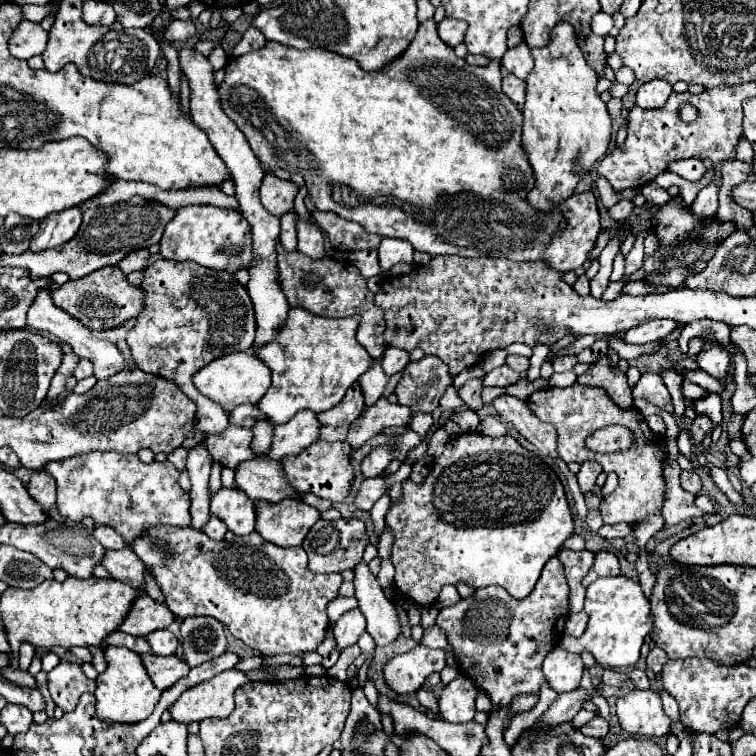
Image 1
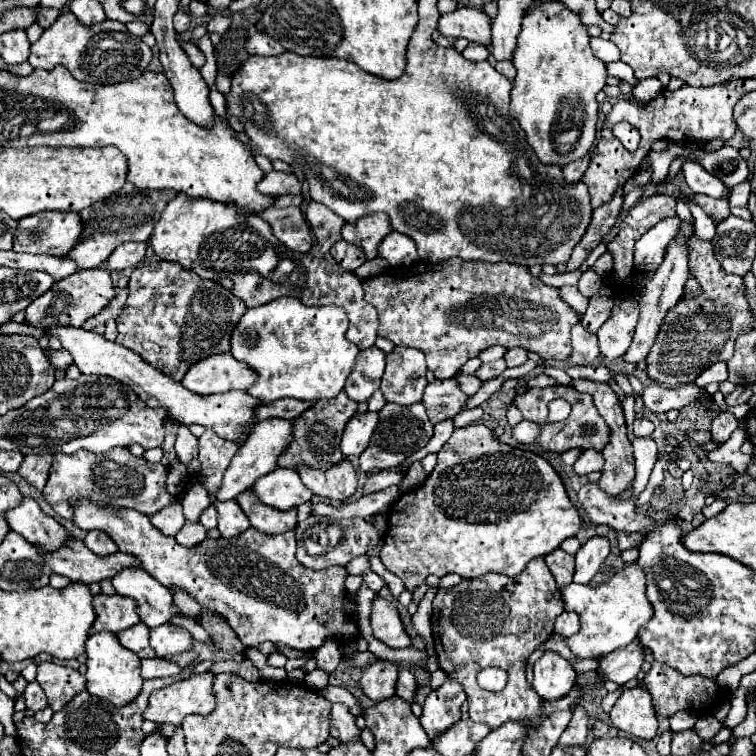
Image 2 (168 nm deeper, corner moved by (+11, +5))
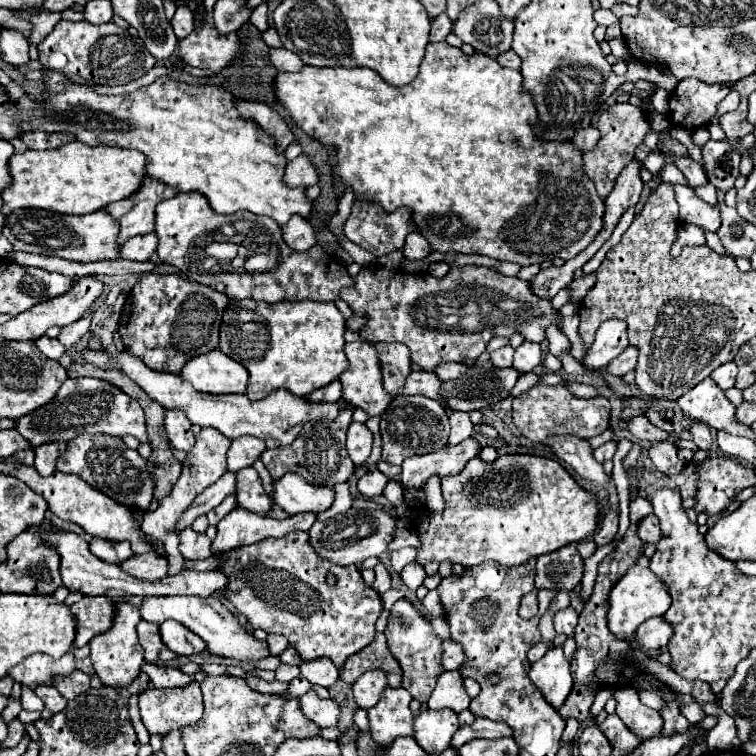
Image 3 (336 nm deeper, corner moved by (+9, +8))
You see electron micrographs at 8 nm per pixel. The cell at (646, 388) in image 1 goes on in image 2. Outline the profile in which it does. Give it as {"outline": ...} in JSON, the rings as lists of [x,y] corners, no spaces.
{"outline":[[[650,383],[644,387],[642,393],[642,403],[646,409],[654,413],[666,413],[670,409],[682,409],[690,405],[692,401],[702,401],[708,409],[712,409],[712,403],[704,401],[704,389],[696,385],[682,385],[676,389],[660,387],[660,383]]]}

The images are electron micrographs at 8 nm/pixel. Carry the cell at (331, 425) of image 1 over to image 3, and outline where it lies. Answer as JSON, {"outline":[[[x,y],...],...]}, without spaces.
{"outline":[[[346,408],[334,422],[318,420],[308,422],[294,444],[286,448],[272,448],[262,454],[262,462],[268,468],[272,480],[280,480],[286,472],[300,474],[308,484],[314,486],[334,486],[338,482],[346,482],[354,474],[354,464],[346,452],[346,430],[352,422],[352,408]]]}

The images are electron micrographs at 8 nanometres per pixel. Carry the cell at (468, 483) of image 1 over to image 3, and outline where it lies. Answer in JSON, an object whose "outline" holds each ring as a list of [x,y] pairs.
{"outline":[[[506,454],[498,460],[494,460],[492,464],[484,464],[480,458],[474,458],[470,460],[470,464],[466,464],[466,468],[458,474],[458,476],[446,476],[442,478],[442,494],[444,494],[444,500],[446,500],[446,508],[442,514],[424,514],[420,516],[420,522],[418,522],[418,532],[420,532],[420,542],[422,542],[422,548],[418,550],[418,556],[416,556],[416,562],[418,564],[428,564],[432,560],[436,562],[444,562],[444,560],[450,560],[452,564],[462,564],[462,566],[476,566],[480,562],[486,562],[486,560],[494,560],[502,566],[518,566],[518,564],[524,564],[526,560],[530,558],[538,558],[542,554],[550,554],[570,542],[582,542],[586,536],[590,536],[596,526],[598,526],[598,498],[584,490],[556,460],[550,460],[550,458],[540,458],[540,456],[530,456],[530,454]]]}

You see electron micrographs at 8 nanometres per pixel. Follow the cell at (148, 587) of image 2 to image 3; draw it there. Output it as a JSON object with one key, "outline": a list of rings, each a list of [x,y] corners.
{"outline":[[[148,596],[144,598],[144,604],[140,606],[140,614],[146,622],[162,624],[164,620],[172,618],[186,628],[190,628],[194,634],[198,634],[206,642],[206,650],[214,656],[234,658],[240,662],[258,662],[262,658],[270,656],[268,644],[262,640],[256,640],[252,634],[248,634],[238,618],[216,598],[200,598],[200,596]]]}

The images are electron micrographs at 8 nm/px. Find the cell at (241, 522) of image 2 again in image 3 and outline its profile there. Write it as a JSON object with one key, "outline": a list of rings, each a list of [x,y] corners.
{"outline":[[[236,508],[220,520],[218,534],[212,540],[212,552],[222,554],[240,546],[256,544],[266,538],[280,538],[294,530],[310,530],[314,524],[314,514],[298,514],[286,520],[274,520],[270,516],[258,516],[244,508]]]}

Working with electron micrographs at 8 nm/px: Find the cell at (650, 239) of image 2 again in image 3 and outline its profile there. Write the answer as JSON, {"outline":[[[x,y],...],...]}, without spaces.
{"outline":[[[680,224],[678,226],[678,242],[674,244],[674,254],[678,254],[684,246],[702,246],[706,244],[704,230],[694,224]]]}

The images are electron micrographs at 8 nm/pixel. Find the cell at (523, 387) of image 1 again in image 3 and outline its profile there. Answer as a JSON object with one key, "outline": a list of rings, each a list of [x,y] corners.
{"outline":[[[572,382],[572,384],[568,384],[566,388],[568,388],[574,396],[578,396],[578,398],[596,398],[596,396],[600,396],[598,388],[588,386],[588,384],[578,384],[578,382]]]}

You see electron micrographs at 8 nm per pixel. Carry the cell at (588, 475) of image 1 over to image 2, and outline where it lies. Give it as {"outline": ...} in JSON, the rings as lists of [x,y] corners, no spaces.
{"outline":[[[586,449],[580,453],[580,457],[576,459],[574,463],[574,473],[576,475],[588,475],[592,473],[594,469],[602,469],[604,465],[604,459],[598,451],[592,451],[592,449]]]}

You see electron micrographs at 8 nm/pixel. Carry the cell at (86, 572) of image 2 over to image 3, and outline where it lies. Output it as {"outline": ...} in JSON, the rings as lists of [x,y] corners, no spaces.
{"outline":[[[146,552],[146,554],[136,554],[130,560],[120,564],[122,570],[126,570],[128,574],[142,578],[142,580],[162,580],[164,576],[168,576],[168,560],[156,552]]]}

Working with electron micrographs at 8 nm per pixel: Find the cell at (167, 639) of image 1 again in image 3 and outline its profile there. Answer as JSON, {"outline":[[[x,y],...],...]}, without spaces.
{"outline":[[[166,620],[160,626],[160,634],[164,644],[180,656],[192,656],[206,648],[206,644],[202,644],[202,638],[198,638],[194,632],[190,632],[186,626],[178,624],[176,620]]]}

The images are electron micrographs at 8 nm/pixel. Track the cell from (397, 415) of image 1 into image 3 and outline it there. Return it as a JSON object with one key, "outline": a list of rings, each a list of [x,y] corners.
{"outline":[[[358,422],[350,424],[348,436],[346,436],[346,450],[350,454],[350,460],[356,466],[362,466],[364,462],[368,462],[372,452],[372,434],[364,424],[358,424]]]}

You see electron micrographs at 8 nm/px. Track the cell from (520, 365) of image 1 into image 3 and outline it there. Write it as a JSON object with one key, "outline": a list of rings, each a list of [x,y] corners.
{"outline":[[[524,342],[516,348],[514,354],[514,368],[520,372],[530,372],[534,370],[542,360],[540,360],[540,344],[534,342]]]}

